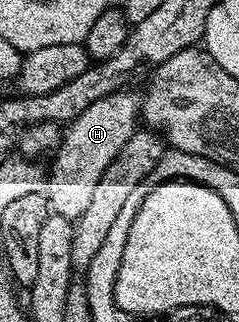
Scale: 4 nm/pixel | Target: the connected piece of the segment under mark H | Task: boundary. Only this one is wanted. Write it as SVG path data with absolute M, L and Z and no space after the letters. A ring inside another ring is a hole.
M118 91L91 103L83 115L68 122L59 146L55 150L53 170L47 173L47 196L52 212L70 219L76 219L87 211L103 171L107 171L111 159L123 151L123 143L139 125L139 97L135 92Z

